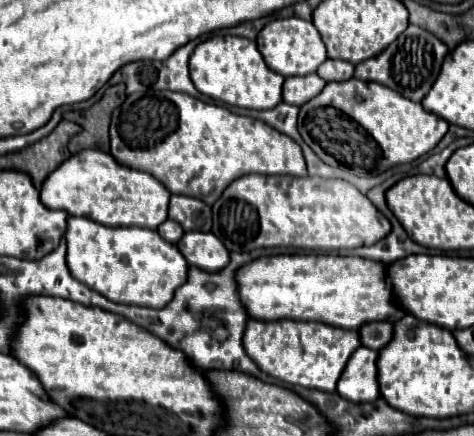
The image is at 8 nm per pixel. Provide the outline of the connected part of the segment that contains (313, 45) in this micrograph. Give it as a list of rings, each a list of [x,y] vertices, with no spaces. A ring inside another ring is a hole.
[[[288,17],[288,19],[276,19],[270,21],[256,39],[256,45],[266,61],[266,65],[270,69],[274,69],[276,73],[290,77],[290,75],[310,75],[318,69],[318,65],[322,65],[328,57],[326,57],[326,47],[316,31],[316,27],[300,17]]]

